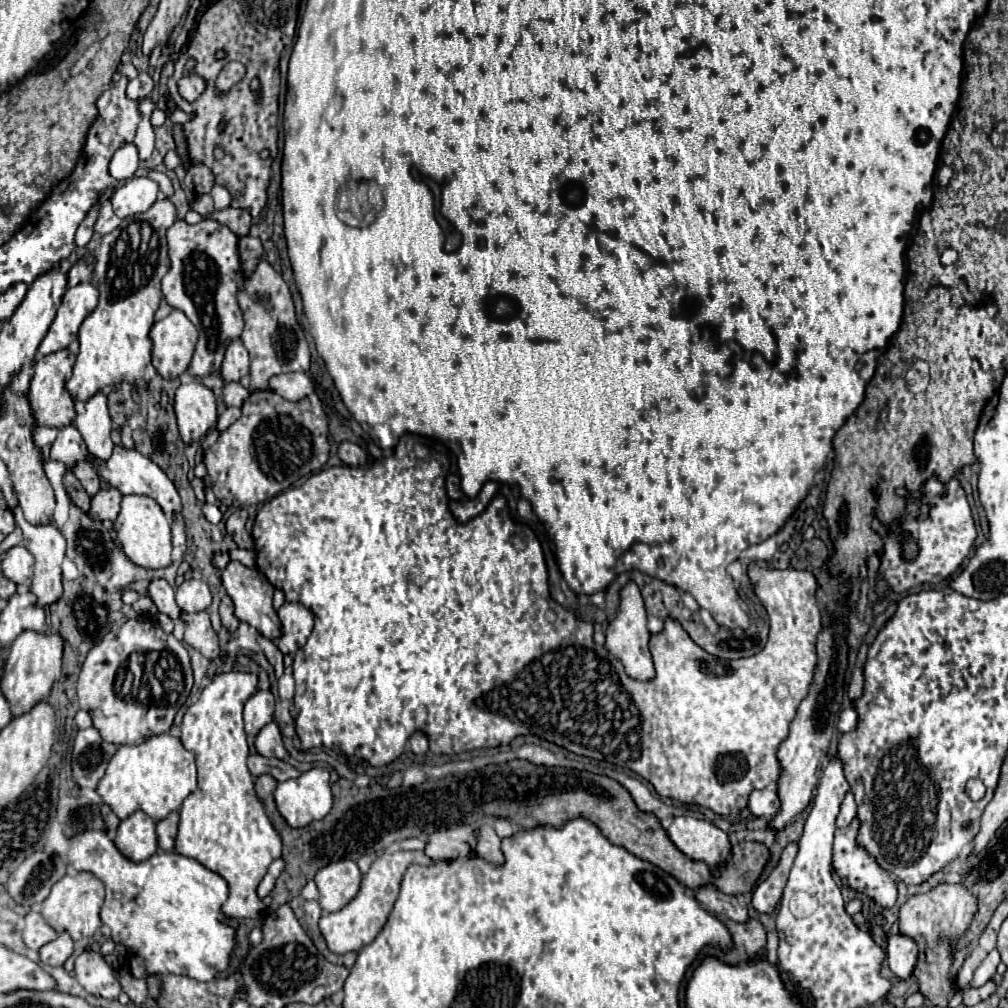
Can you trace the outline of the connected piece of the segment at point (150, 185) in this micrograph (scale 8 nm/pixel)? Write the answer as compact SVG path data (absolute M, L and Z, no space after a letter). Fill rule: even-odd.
M148 176L130 178L114 190L112 208L118 218L146 212L158 198L158 184Z

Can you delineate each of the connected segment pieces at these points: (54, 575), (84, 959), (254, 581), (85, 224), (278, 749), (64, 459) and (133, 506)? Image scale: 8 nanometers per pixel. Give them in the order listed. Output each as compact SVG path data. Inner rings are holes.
M16 506L14 510L14 518L16 524L22 528L24 538L26 538L26 548L28 552L34 556L34 580L30 586L30 592L36 596L36 606L40 608L48 608L50 604L58 602L62 598L62 560L64 560L64 552L66 552L66 540L60 534L60 530L54 524L46 524L46 526L32 526L24 520L20 508Z
M86 950L76 958L74 966L76 980L94 996L116 1000L122 992L118 978L112 974L112 968L104 962L100 952Z
M230 560L222 570L222 586L226 588L226 594L234 602L234 614L238 620L248 622L270 640L276 640L280 636L280 620L276 616L276 610L272 608L274 586L256 568L246 568L244 564Z
M94 206L90 210L90 216L86 216L86 220L82 220L82 224L78 226L78 232L76 232L76 238L74 238L74 244L76 246L86 246L92 238L92 226L94 226L94 220L98 218L98 206Z
M270 722L262 732L256 736L256 750L264 758L280 758L284 760L286 750L282 744L282 734L276 722Z
M64 426L58 432L58 438L54 440L52 448L50 448L50 460L54 462L62 462L68 470L72 470L78 462L92 458L92 454L88 452L80 432L76 430L76 426Z
M122 496L122 508L116 518L116 530L118 540L122 546L122 552L130 562L142 568L166 568L172 564L172 536L170 536L170 520L164 516L162 508L156 504L156 500L148 496Z

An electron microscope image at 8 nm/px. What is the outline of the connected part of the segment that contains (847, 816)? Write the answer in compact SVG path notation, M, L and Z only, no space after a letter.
M848 792L848 794L844 796L844 800L842 800L842 804L840 804L840 814L838 814L836 824L838 824L838 826L850 824L850 820L856 818L856 808L858 808L858 806L856 806L856 802L854 802L854 794Z

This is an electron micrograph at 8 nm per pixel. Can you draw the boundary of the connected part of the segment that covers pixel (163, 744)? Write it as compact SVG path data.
M160 734L138 746L120 746L116 756L110 760L96 792L120 820L126 820L136 810L142 810L154 822L160 822L170 812L178 810L194 790L196 790L194 754L182 748L182 742L178 738Z

